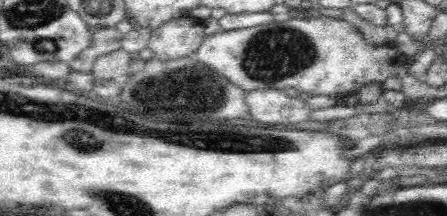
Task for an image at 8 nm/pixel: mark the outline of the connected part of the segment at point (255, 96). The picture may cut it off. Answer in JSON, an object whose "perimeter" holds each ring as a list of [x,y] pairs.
{"perimeter":[[[274,89],[246,93],[244,104],[250,117],[262,125],[304,121],[312,111],[312,108],[306,107],[307,104],[298,97],[286,96]]]}

